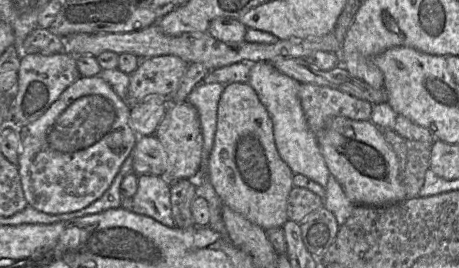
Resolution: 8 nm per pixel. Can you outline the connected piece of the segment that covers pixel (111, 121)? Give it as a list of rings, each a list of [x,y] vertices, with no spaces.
[[[80,76],[41,117],[17,127],[20,136],[17,167],[27,203],[47,214],[62,214],[81,210],[99,199],[110,187],[139,137],[130,125],[130,108],[101,77]]]

